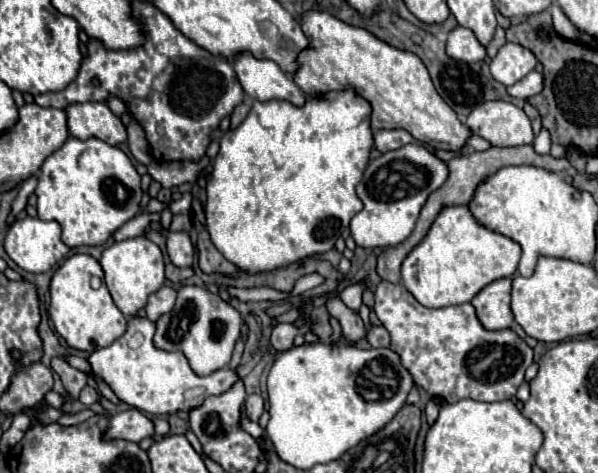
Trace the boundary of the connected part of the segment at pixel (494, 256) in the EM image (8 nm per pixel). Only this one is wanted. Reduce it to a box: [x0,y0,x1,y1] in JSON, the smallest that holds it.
[402,206,520,308]

